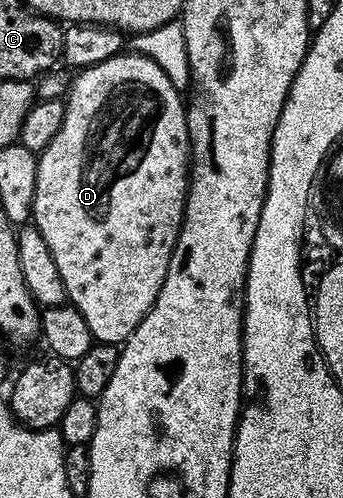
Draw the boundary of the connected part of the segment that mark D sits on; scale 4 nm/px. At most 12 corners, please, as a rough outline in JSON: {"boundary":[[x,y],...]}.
{"boundary":[[158,62],[72,77],[32,220],[123,345],[184,225],[188,113]]}

